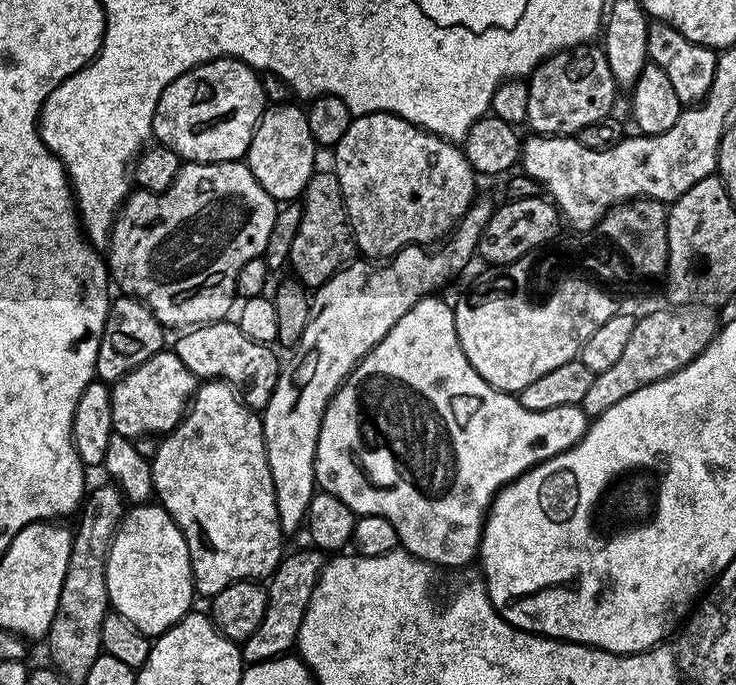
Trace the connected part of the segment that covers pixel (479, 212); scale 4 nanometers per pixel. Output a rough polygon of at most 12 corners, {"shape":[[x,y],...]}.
{"shape":[[493,201],[315,289],[262,409],[280,531],[301,531],[334,393],[477,259]]}

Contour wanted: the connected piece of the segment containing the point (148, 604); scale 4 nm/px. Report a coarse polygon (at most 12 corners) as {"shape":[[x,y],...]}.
{"shape":[[159,503],[125,511],[111,607],[149,638],[193,607],[186,538]]}

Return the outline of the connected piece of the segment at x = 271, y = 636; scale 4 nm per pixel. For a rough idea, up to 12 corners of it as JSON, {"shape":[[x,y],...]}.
{"shape":[[315,546],[281,555],[245,665],[297,647],[326,563]]}

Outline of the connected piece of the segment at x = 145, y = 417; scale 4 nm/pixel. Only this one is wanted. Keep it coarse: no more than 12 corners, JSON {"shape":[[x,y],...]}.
{"shape":[[175,350],[111,385],[113,433],[171,432],[197,387]]}

